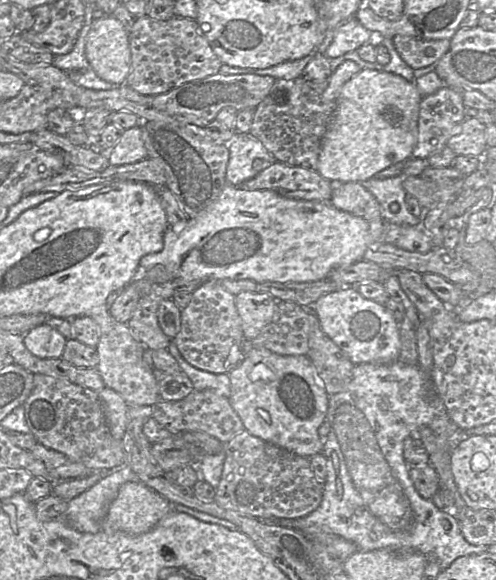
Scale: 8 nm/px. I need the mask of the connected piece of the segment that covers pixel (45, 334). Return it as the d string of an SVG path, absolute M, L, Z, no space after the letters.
M47 324L36 326L23 335L26 348L40 358L61 358L66 338Z

